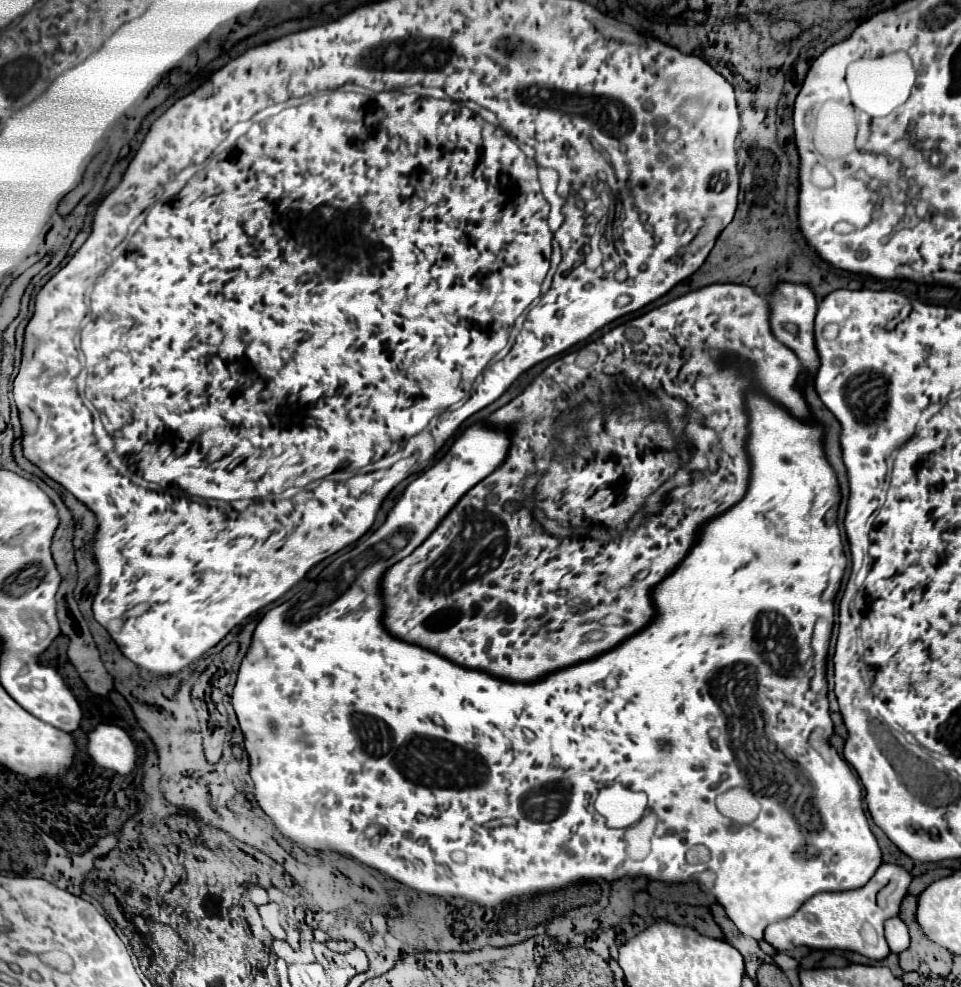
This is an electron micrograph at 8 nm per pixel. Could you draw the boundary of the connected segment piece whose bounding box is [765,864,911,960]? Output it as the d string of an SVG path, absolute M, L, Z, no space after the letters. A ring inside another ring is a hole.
M881 864L873 878L855 890L821 892L811 896L791 918L769 924L765 928L765 942L777 950L791 950L795 946L809 946L821 950L853 950L871 960L881 960L889 954L883 936L883 922L899 914L899 902L907 894L911 874L897 864Z

